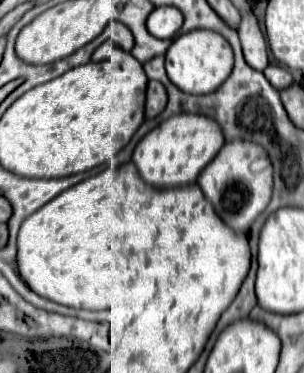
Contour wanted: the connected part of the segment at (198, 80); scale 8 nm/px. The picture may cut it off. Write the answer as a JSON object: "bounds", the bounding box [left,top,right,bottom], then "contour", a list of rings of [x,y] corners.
{"bounds":[166,29,234,93],"contour":[[[194,29],[176,37],[166,53],[166,71],[170,81],[184,93],[212,93],[232,73],[234,53],[230,43],[216,31]]]}

